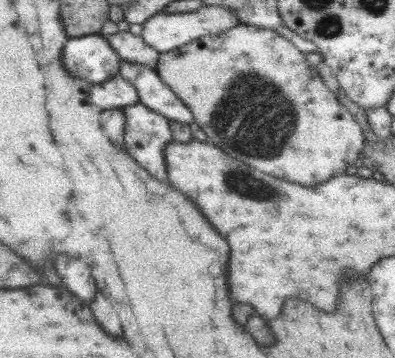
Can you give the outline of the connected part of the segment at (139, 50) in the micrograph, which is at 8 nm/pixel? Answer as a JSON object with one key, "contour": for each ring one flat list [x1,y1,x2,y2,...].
{"contour":[[117,30,113,34,103,35,103,37,121,61,142,64,153,70,156,67,160,53,147,47,139,35,134,36,129,31]]}

